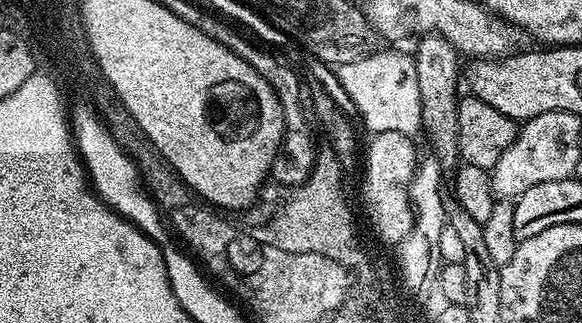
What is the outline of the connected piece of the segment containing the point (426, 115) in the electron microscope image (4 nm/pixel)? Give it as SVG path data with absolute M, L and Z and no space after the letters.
M428 33L417 41L416 52L412 57L416 66L418 90L421 102L421 122L425 133L436 142L434 152L443 169L453 169L458 162L458 112L460 101L458 94L458 59L459 53L452 43L442 35Z

